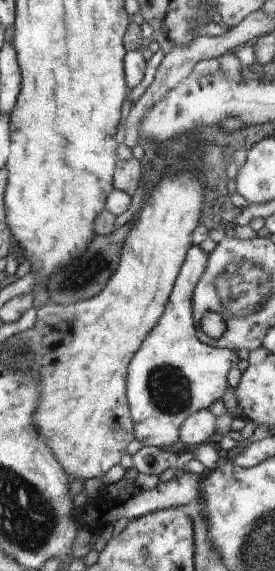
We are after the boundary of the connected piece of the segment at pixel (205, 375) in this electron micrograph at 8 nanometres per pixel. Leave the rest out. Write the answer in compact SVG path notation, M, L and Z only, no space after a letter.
M199 245L190 246L162 316L152 331L148 332L148 336L144 338L142 346L136 350L136 354L130 362L126 376L126 397L132 424L134 424L135 440L142 441L143 447L152 446L161 449L178 442L178 434L180 434L178 428L182 426L182 422L190 414L208 409L210 404L221 400L227 389L228 372L237 367L239 356L236 351L218 349L206 345L196 338L196 328L192 318L192 298L204 270L206 270L208 255Z

